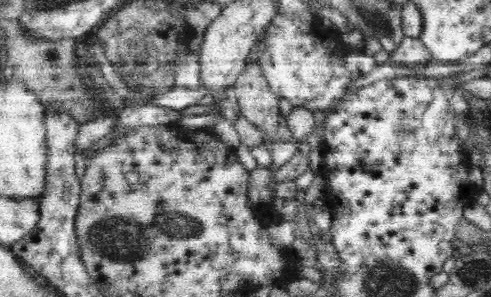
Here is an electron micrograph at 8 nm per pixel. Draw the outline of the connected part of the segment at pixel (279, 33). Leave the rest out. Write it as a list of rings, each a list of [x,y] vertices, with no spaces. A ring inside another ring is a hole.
[[[313,13],[276,15],[266,32],[266,36],[270,34],[268,44],[272,48],[262,56],[262,60],[258,58],[257,61],[262,62],[261,75],[265,77],[273,95],[290,100],[294,107],[306,107],[312,113],[314,110],[334,111],[339,106],[339,102],[348,98],[353,93],[351,91],[354,90],[350,89],[350,84],[354,79],[344,69],[342,58],[322,58],[322,56],[330,56],[330,50],[322,42],[322,38],[326,38],[322,27],[322,19]]]

